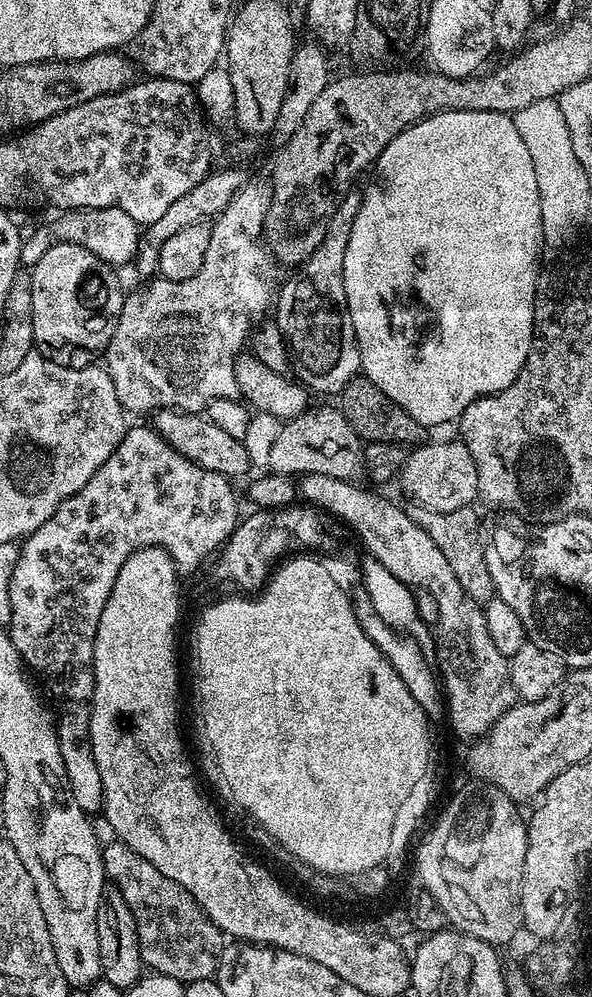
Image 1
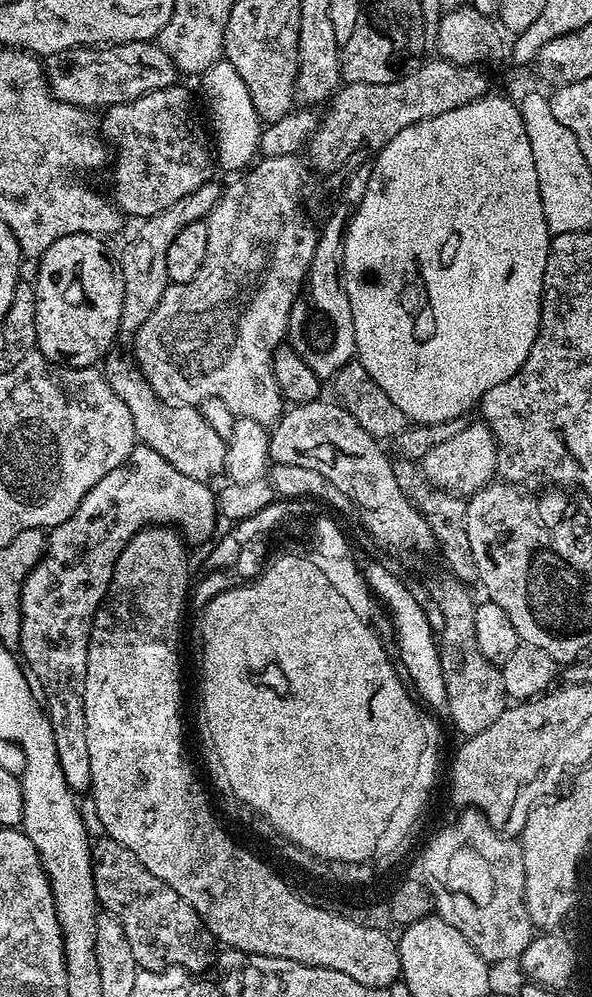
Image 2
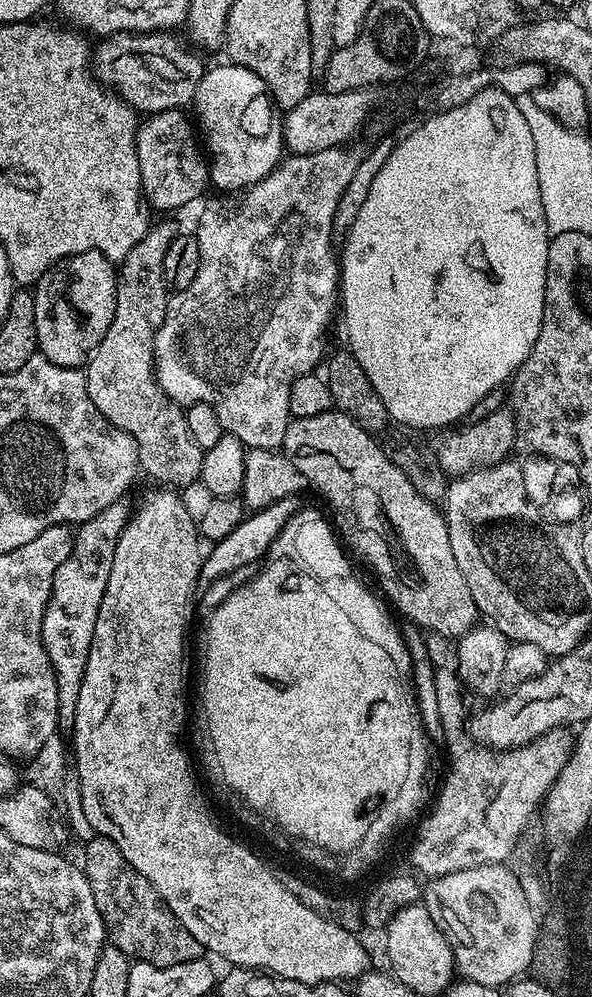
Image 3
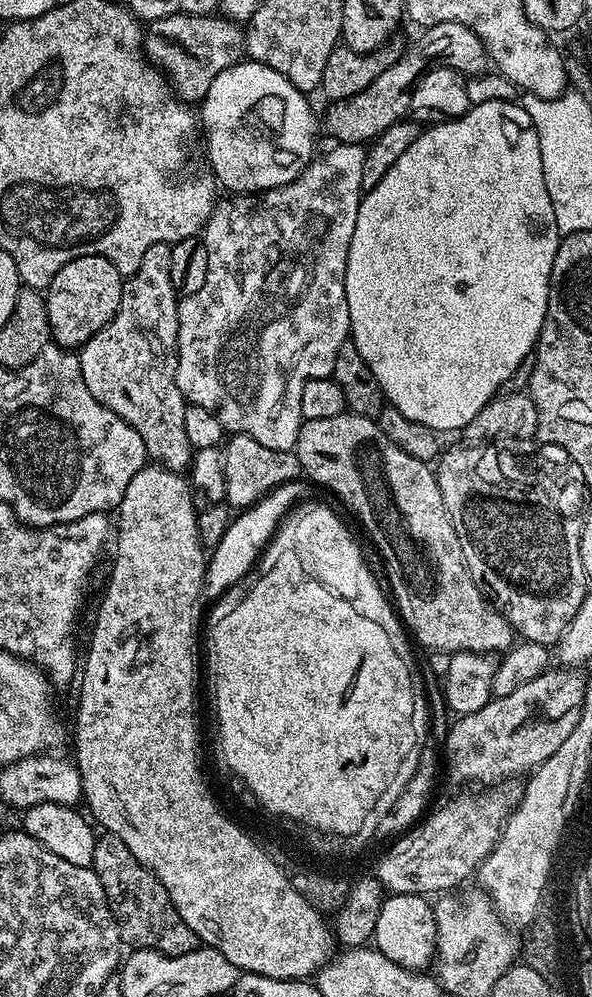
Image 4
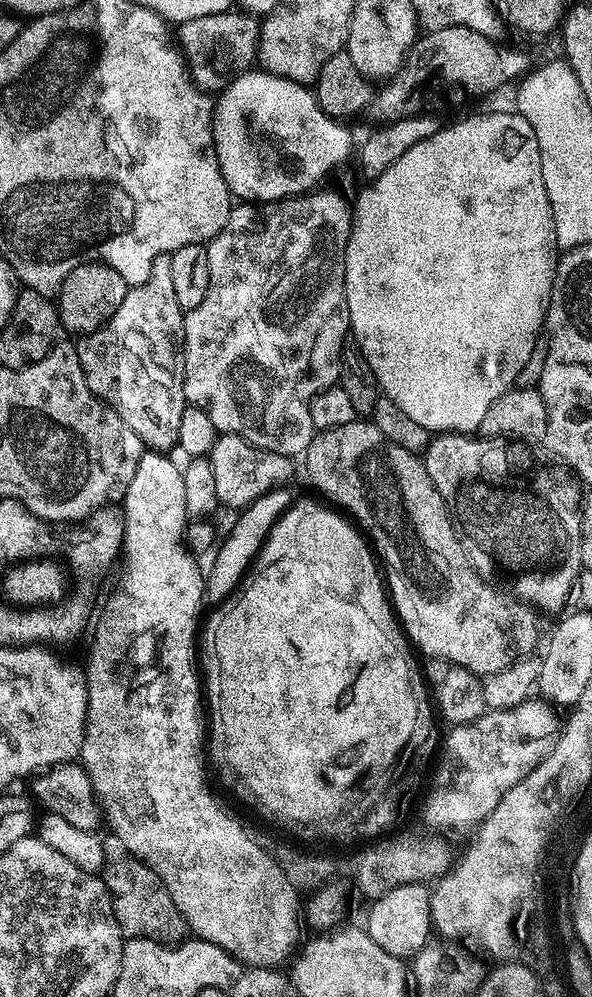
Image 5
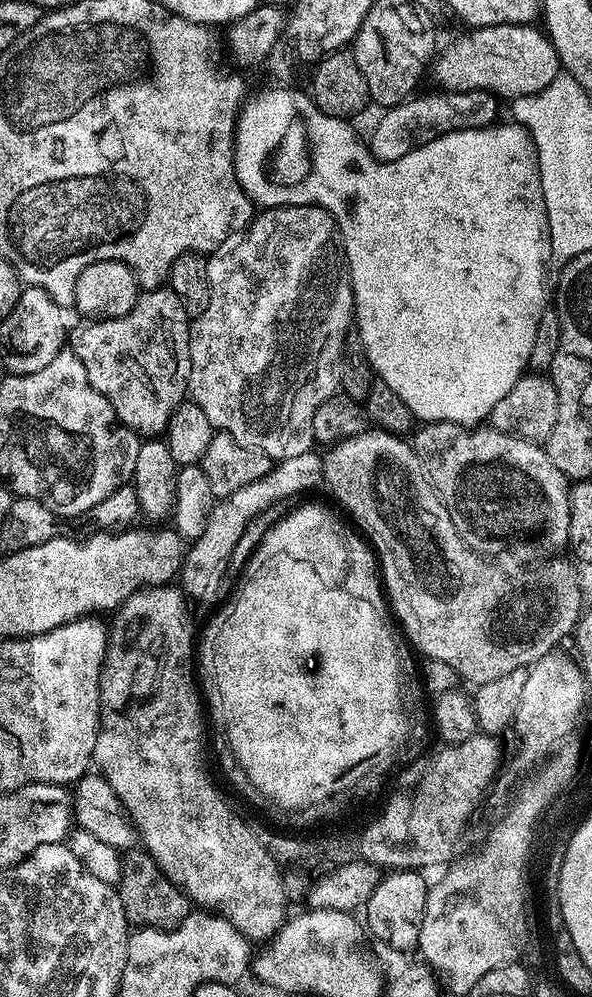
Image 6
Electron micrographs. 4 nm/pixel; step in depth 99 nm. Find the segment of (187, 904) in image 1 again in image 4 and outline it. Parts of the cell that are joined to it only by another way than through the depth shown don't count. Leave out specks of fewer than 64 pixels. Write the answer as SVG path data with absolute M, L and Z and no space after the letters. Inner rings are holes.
M111 834L97 835L91 868L98 874L102 890L106 890L106 902L116 920L120 939L129 949L149 948L164 956L181 956L201 947L194 930L182 922L174 902L170 902L166 886L162 886L156 875L149 868L142 867L138 858L126 850L126 842L122 842L122 838Z

